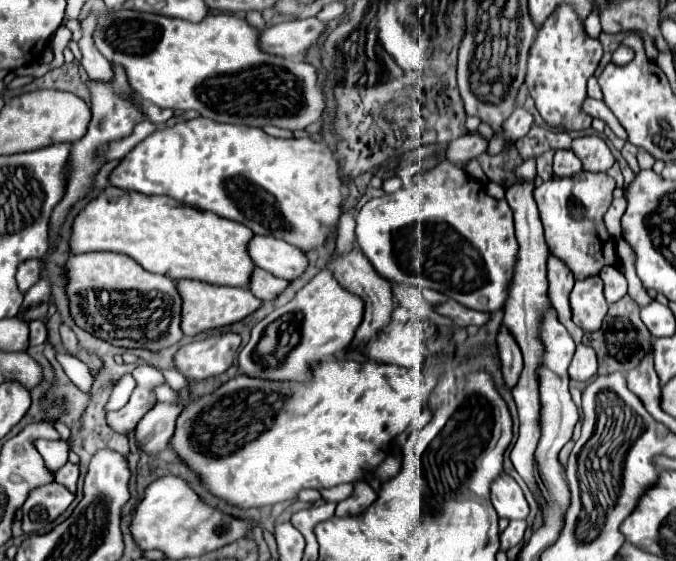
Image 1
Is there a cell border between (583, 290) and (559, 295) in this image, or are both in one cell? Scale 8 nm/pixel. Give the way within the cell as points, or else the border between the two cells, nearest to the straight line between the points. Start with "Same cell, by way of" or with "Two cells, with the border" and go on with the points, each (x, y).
Two cells, with the border (576, 280), (569, 296), (569, 302), (573, 322), (577, 326), (579, 326), (579, 328), (582, 328), (584, 332)

